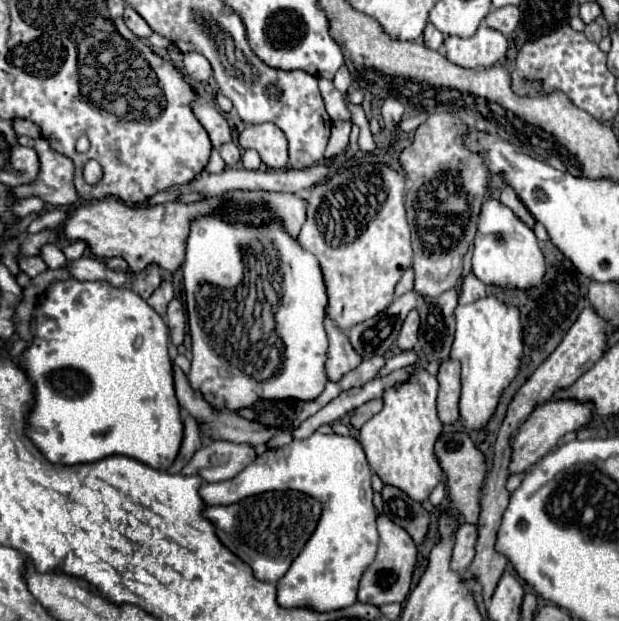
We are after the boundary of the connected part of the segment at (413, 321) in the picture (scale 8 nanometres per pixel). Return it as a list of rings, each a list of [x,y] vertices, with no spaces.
[[[412,310],[412,312],[408,314],[408,318],[404,320],[404,326],[402,326],[400,336],[398,336],[398,340],[396,340],[396,344],[398,344],[400,350],[412,350],[412,348],[414,348],[414,344],[416,344],[416,340],[418,340],[418,324],[420,324],[418,312]]]

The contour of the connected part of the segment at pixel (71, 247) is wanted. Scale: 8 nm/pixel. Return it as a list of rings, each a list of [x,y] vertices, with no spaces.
[[[76,240],[76,242],[68,244],[66,248],[62,248],[62,252],[66,254],[66,258],[70,258],[70,260],[78,260],[78,258],[82,258],[84,250],[86,250],[86,244],[84,244],[82,240]]]

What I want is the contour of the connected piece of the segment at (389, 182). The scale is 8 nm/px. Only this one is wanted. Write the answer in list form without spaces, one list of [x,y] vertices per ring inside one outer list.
[[[380,164],[352,166],[336,172],[328,182],[310,190],[308,218],[300,230],[298,242],[304,250],[312,252],[322,266],[328,292],[328,316],[340,330],[348,330],[352,324],[360,324],[384,312],[394,300],[394,290],[404,270],[412,264],[410,226],[404,212],[404,178]]]

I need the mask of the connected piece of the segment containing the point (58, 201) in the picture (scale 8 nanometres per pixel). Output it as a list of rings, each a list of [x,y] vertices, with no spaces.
[[[38,138],[34,144],[40,156],[40,178],[30,186],[10,188],[16,198],[40,196],[44,202],[52,206],[74,206],[78,202],[74,180],[74,164],[72,158],[52,152],[50,144],[44,138]]]

